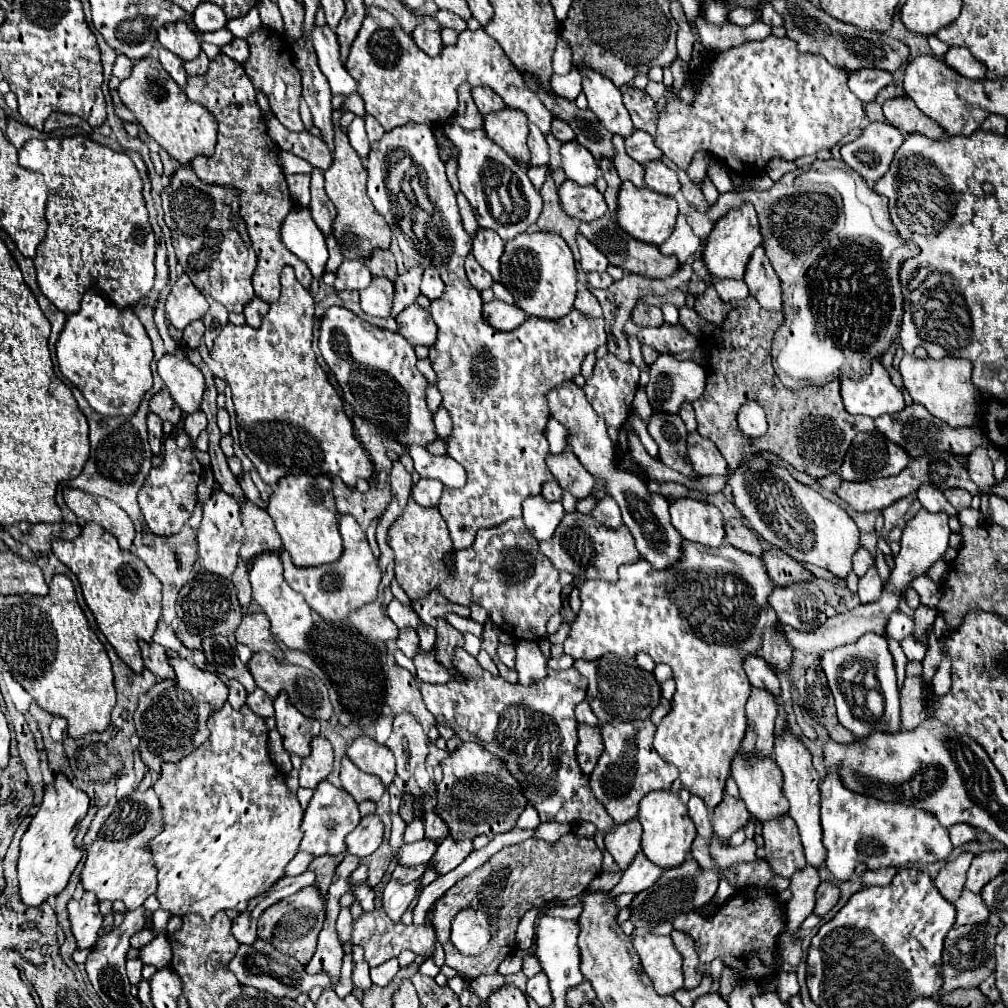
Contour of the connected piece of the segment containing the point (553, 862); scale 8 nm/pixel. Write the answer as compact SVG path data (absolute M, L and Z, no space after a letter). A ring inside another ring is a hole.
M573 831L563 835L557 843L547 843L541 839L527 839L517 845L503 847L493 857L489 857L481 867L471 871L467 877L459 879L443 897L439 897L433 909L427 911L425 921L435 927L437 939L445 949L447 965L461 971L467 981L483 973L495 973L497 965L511 953L515 953L515 931L519 919L533 907L543 907L549 901L567 901L581 895L591 881L601 873L601 851L593 839L575 835ZM507 869L507 877L499 871ZM465 907L483 909L489 917L491 939L487 949L477 957L461 955L451 939L451 919Z

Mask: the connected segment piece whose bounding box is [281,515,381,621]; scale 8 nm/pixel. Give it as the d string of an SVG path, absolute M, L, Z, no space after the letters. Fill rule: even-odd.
M341 515L339 519L339 533L343 539L343 555L331 565L319 567L295 567L291 555L281 551L281 563L285 567L285 581L299 593L303 593L305 601L313 611L317 611L325 621L343 621L349 613L357 611L359 607L371 603L377 597L377 585L381 581L381 571L377 559L373 557L365 531L359 527L355 517Z

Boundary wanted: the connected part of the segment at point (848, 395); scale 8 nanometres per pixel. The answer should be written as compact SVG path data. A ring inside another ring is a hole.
M873 361L871 373L861 381L841 379L841 399L847 413L873 419L885 413L899 413L905 407L901 391L891 383L889 371L879 361Z

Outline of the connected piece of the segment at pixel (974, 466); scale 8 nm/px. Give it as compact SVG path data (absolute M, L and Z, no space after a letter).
M975 449L969 455L969 477L983 493L991 495L991 487L995 485L995 477L993 477L991 459L987 457L985 449Z

